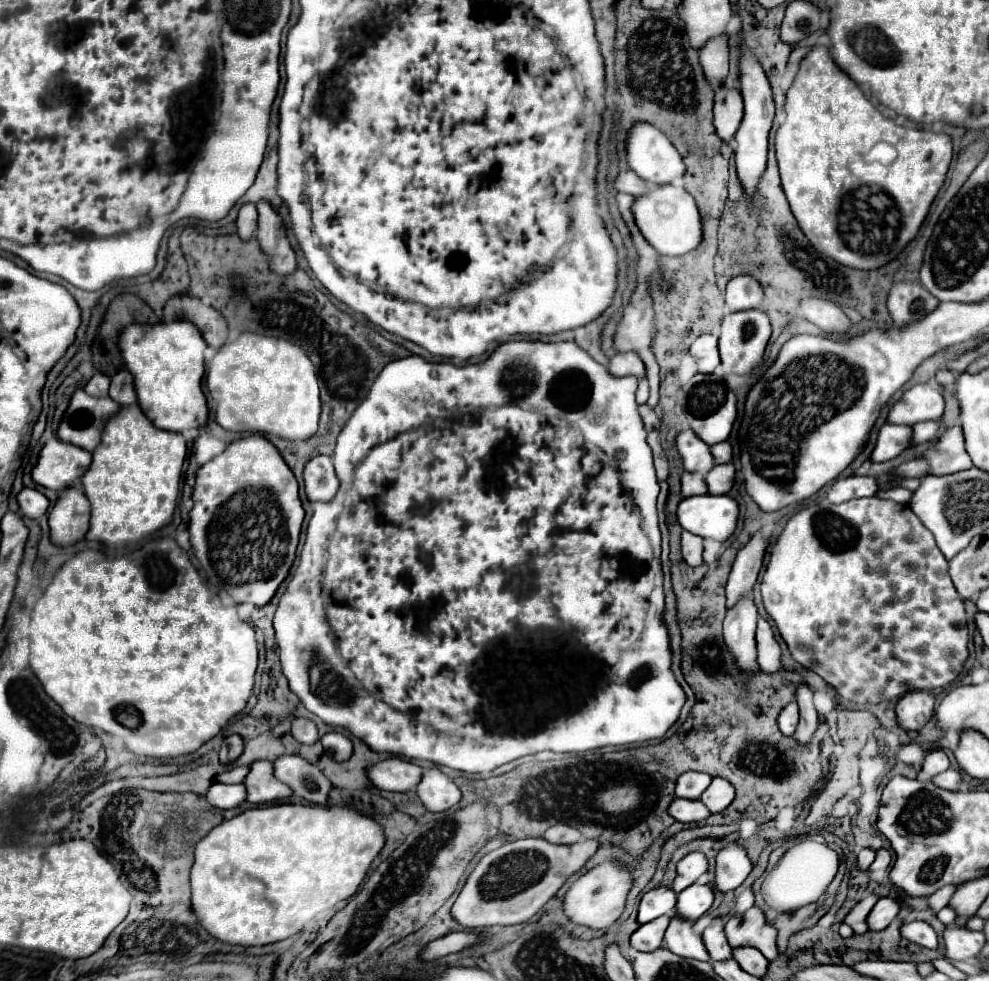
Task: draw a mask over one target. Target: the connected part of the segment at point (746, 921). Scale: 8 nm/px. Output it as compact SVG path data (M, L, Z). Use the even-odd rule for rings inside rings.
M751 907L745 911L745 915L729 917L727 925L727 939L731 947L741 947L749 945L759 949L769 961L773 961L779 951L777 951L777 929L767 923L765 913L759 907Z

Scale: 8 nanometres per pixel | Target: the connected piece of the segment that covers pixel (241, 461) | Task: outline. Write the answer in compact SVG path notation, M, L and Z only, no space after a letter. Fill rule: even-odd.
M249 435L229 443L221 455L213 457L197 471L193 509L189 517L191 545L207 581L217 585L217 589L227 591L235 603L249 601L257 607L269 603L295 559L301 523L305 517L299 501L299 485L277 447L263 435Z

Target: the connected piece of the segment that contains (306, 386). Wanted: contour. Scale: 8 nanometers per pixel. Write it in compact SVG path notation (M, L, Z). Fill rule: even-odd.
M245 331L237 341L225 343L211 363L207 365L207 389L217 403L217 423L229 431L257 431L257 433L275 433L283 439L309 439L317 431L321 401L317 373L303 349L293 345L287 339L275 339L267 335L255 335Z

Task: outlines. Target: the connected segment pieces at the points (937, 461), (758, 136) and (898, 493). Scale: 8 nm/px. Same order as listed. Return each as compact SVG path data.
M961 425L947 429L933 447L929 447L921 459L927 461L927 475L949 475L971 467L971 457L965 451L965 439Z
M741 43L741 57L739 57L739 91L741 91L741 97L745 103L745 117L735 135L737 173L743 183L745 193L755 193L757 185L759 185L759 177L763 175L765 165L767 165L767 135L771 129L775 107L773 107L773 97L771 97L771 85L765 77L765 71L743 43Z
M897 487L894 489L888 489L885 491L878 491L876 493L877 497L881 499L893 500L896 503L908 503L912 497L912 492L904 487Z

